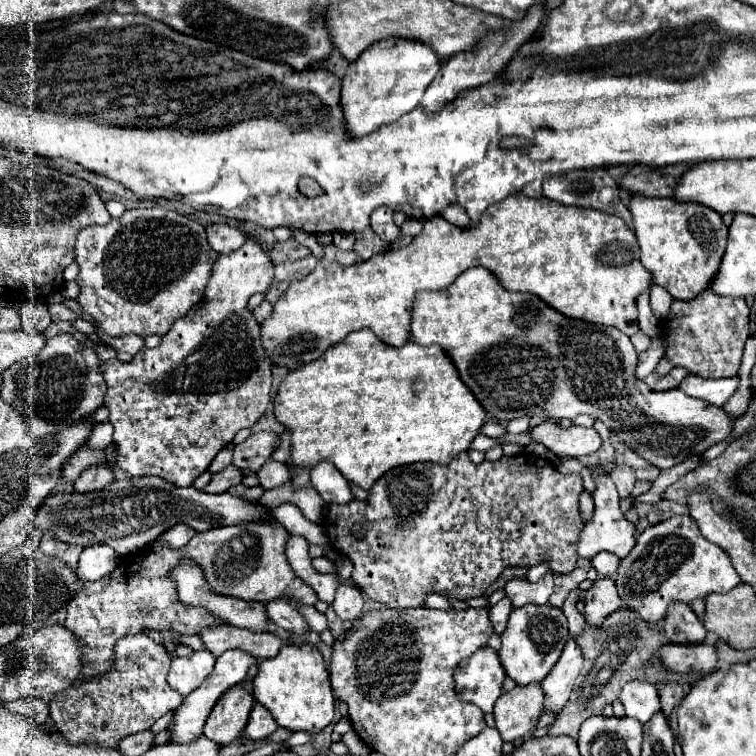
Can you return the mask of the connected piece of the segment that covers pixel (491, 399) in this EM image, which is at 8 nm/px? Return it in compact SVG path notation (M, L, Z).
M485 268L465 270L447 290L419 292L413 302L411 338L421 346L439 344L447 350L463 382L493 418L501 422L521 416L573 420L579 414L587 414L611 428L613 436L659 470L669 470L681 464L687 458L687 450L691 456L701 454L719 442L729 442L739 420L727 414L721 406L691 398L679 388L663 392L651 390L635 376L637 352L629 336L613 326L589 324L575 318L571 320L535 294L509 292Z

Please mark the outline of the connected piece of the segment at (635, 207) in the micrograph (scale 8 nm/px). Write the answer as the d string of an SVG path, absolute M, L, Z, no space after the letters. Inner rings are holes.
M631 194L629 212L633 216L635 234L641 248L641 264L653 272L653 282L665 288L677 300L691 300L699 292L707 290L709 282L715 280L715 272L719 272L717 268L719 262L722 262L725 240L728 239L727 226L723 224L721 214L697 202L679 202L675 198L647 198L641 194Z

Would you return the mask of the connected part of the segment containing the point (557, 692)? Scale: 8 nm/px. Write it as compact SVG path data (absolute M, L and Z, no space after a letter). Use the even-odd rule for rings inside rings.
M569 638L559 662L553 666L551 674L547 676L547 682L541 682L547 694L545 710L561 712L581 668L583 668L583 650L575 638Z

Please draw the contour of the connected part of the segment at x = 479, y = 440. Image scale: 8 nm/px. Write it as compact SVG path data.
M479 434L479 436L471 442L471 448L473 448L473 450L479 450L479 452L487 452L487 450L491 450L491 448L497 446L497 444L503 444L503 442L497 440L497 438L489 438L489 436L485 436L485 434Z

